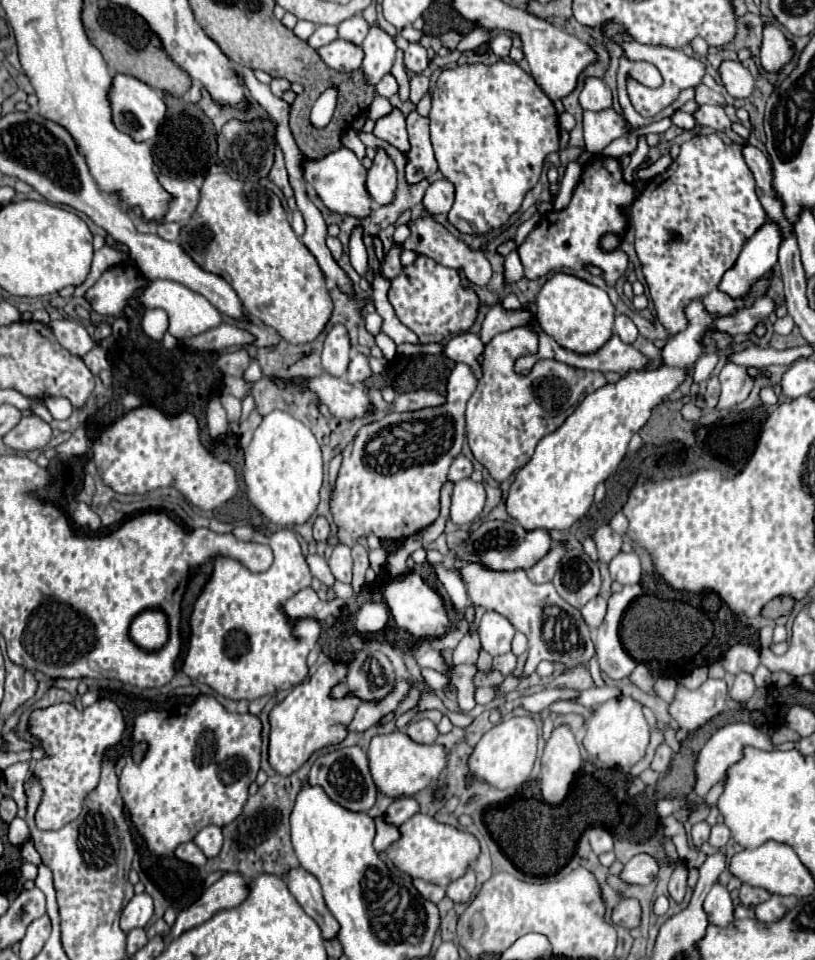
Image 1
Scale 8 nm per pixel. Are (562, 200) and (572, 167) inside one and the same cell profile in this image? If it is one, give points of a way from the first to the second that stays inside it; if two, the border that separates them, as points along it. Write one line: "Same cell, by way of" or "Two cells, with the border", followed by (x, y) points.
Same cell, by way of (568, 184)

